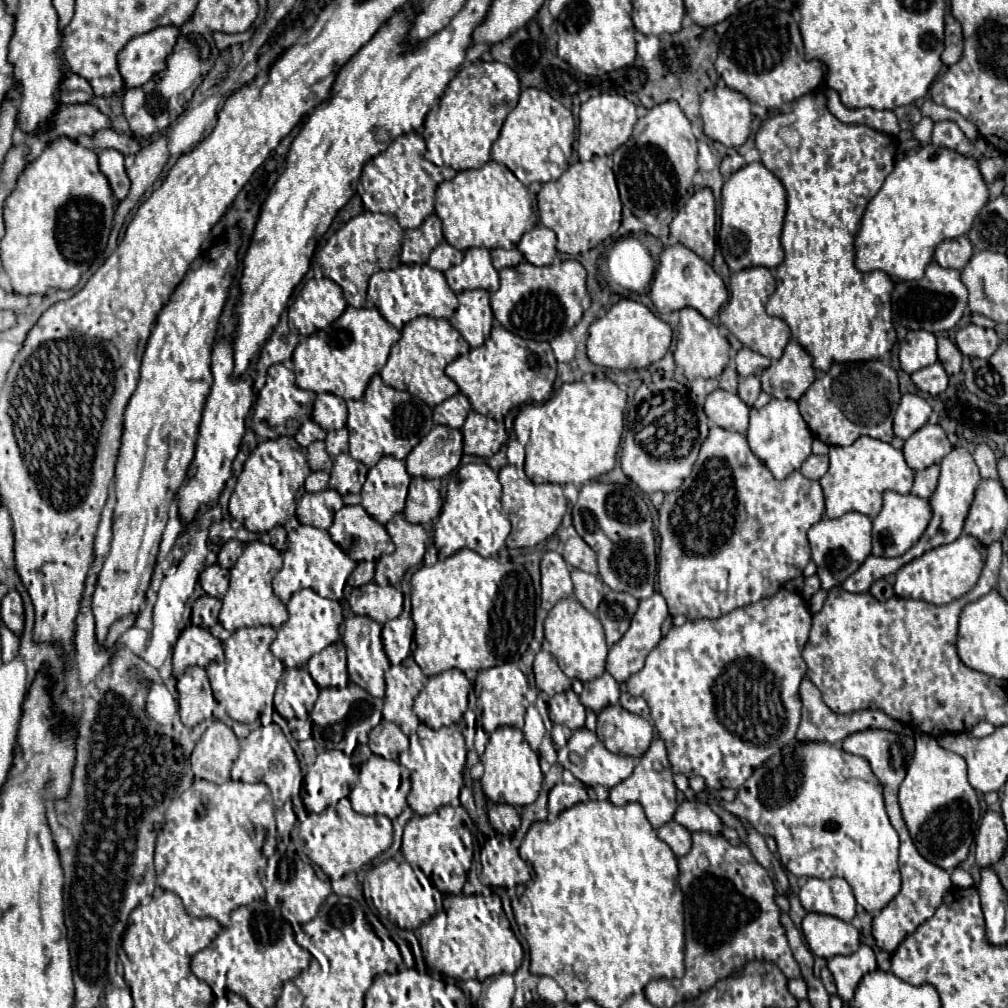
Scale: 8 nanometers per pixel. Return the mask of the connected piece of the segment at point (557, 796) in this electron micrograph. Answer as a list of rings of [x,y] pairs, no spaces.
[[[556,783],[556,787],[552,787],[550,797],[548,797],[548,811],[550,811],[550,815],[558,815],[560,811],[564,811],[576,803],[582,803],[582,801],[588,801],[584,785]]]

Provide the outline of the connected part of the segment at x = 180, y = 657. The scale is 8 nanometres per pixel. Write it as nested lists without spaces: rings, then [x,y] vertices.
[[[190,625],[182,631],[174,645],[174,673],[184,673],[186,667],[206,667],[210,661],[224,661],[222,641],[216,639],[208,629]]]

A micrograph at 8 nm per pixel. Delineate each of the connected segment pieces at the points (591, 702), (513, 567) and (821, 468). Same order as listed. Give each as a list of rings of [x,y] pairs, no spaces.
[[[604,671],[600,677],[592,679],[592,681],[586,681],[584,683],[584,691],[580,695],[580,701],[584,707],[590,707],[592,711],[600,711],[604,709],[606,705],[616,705],[618,703],[618,697],[620,697],[620,687],[616,691],[616,679]]]
[[[460,549],[452,557],[432,567],[422,565],[412,575],[411,617],[415,623],[416,649],[413,658],[426,677],[448,669],[482,671],[498,663],[518,663],[532,641],[534,631],[534,587],[528,571],[518,563],[500,563],[492,557],[484,559],[472,549]]]
[[[810,455],[802,467],[800,467],[802,475],[808,479],[820,479],[826,471],[828,471],[828,457],[826,455]]]

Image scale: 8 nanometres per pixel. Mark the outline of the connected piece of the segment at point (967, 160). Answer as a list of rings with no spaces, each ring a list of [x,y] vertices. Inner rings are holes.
[[[932,143],[922,145],[918,151],[908,153],[900,159],[894,171],[886,177],[882,189],[868,203],[860,229],[856,233],[856,267],[864,273],[870,271],[886,271],[894,281],[912,281],[924,277],[924,267],[932,261],[936,245],[946,239],[956,239],[966,235],[980,213],[980,209],[988,203],[988,185],[978,169],[978,161],[974,157],[962,155],[948,147],[936,147]]]

